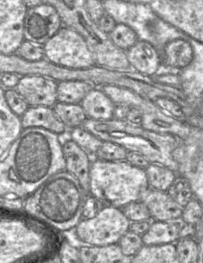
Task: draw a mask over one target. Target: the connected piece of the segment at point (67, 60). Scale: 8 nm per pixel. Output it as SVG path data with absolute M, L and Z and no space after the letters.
M61 27L44 45L44 58L70 69L89 68L95 64L85 39L73 29Z

